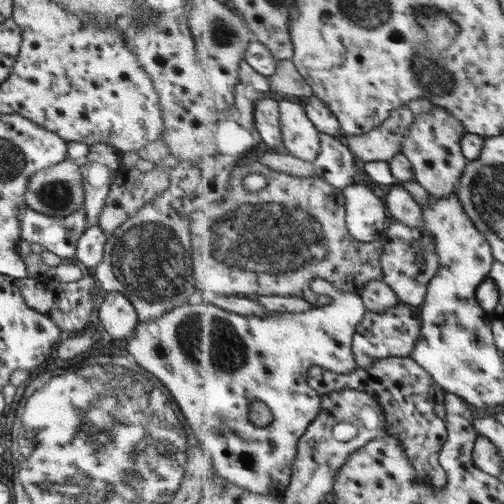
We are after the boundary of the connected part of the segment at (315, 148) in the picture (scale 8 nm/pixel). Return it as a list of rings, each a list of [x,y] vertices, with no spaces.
[[[281,102],[284,144],[290,155],[315,161],[322,152],[322,132],[310,119],[305,105]]]

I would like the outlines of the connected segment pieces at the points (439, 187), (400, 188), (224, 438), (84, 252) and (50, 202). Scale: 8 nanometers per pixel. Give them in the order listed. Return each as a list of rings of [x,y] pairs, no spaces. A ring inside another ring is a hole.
[[[434,105],[430,113],[418,116],[417,124],[412,126],[408,136],[404,136],[402,152],[414,163],[418,181],[430,196],[450,198],[454,192],[458,192],[470,161],[462,146],[462,139],[467,134],[465,125],[448,108]]]
[[[402,184],[394,186],[387,197],[387,206],[394,220],[412,227],[424,225],[424,209]]]
[[[316,278],[312,282],[312,290],[317,294],[330,296],[332,304],[308,312],[274,311],[270,316],[246,316],[230,312],[212,302],[204,303],[194,299],[165,312],[157,319],[139,321],[127,342],[130,359],[159,378],[172,392],[192,432],[198,436],[200,447],[210,450],[212,442],[217,474],[238,485],[242,484],[242,488],[250,488],[250,491],[265,496],[274,496],[280,501],[285,500],[284,494],[292,482],[300,438],[308,432],[308,426],[312,426],[312,422],[320,416],[324,405],[324,394],[310,385],[310,372],[314,367],[322,366],[345,376],[359,367],[354,352],[354,335],[369,309],[358,292],[353,289],[348,292],[340,291],[324,278]],[[170,314],[178,314],[178,330]],[[256,400],[270,404],[274,412],[274,422],[268,428],[258,428],[250,420],[250,406]]]
[[[97,224],[87,227],[78,239],[73,260],[80,261],[90,269],[99,266],[104,259],[104,244],[106,244],[106,232]]]
[[[67,158],[65,161],[54,164],[54,166],[30,174],[28,190],[24,194],[24,201],[26,201],[26,206],[32,210],[60,219],[83,208],[85,200],[84,183],[82,182],[84,182],[84,177],[82,177],[80,162]]]

